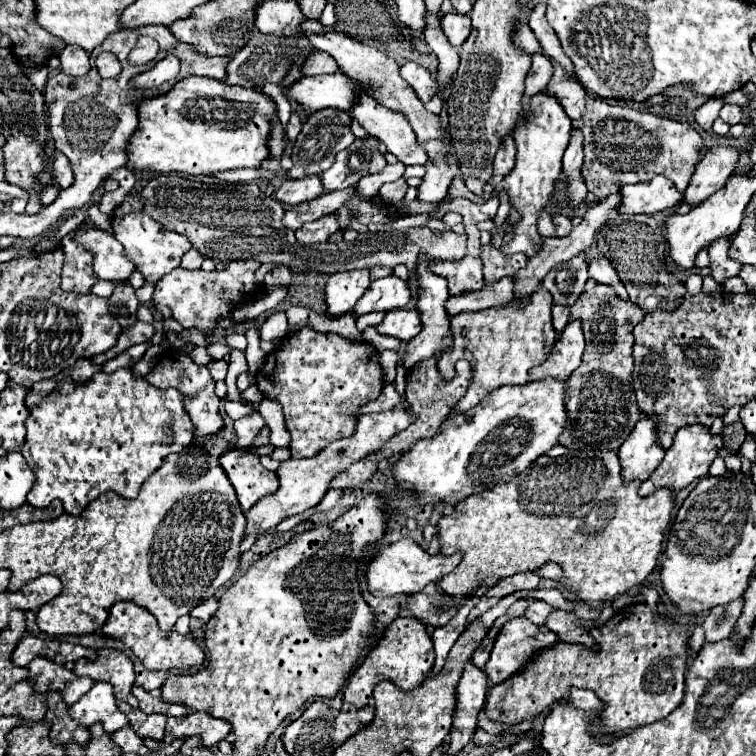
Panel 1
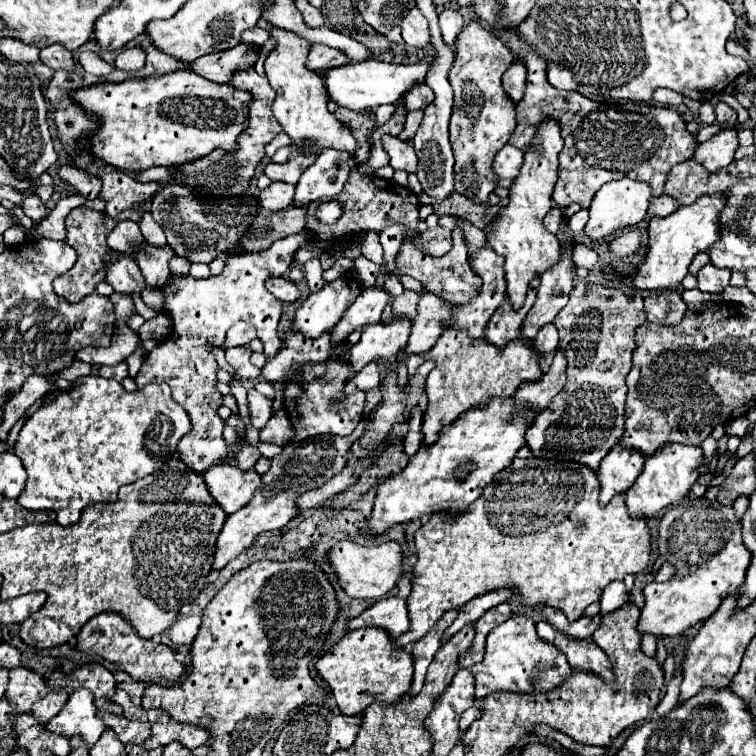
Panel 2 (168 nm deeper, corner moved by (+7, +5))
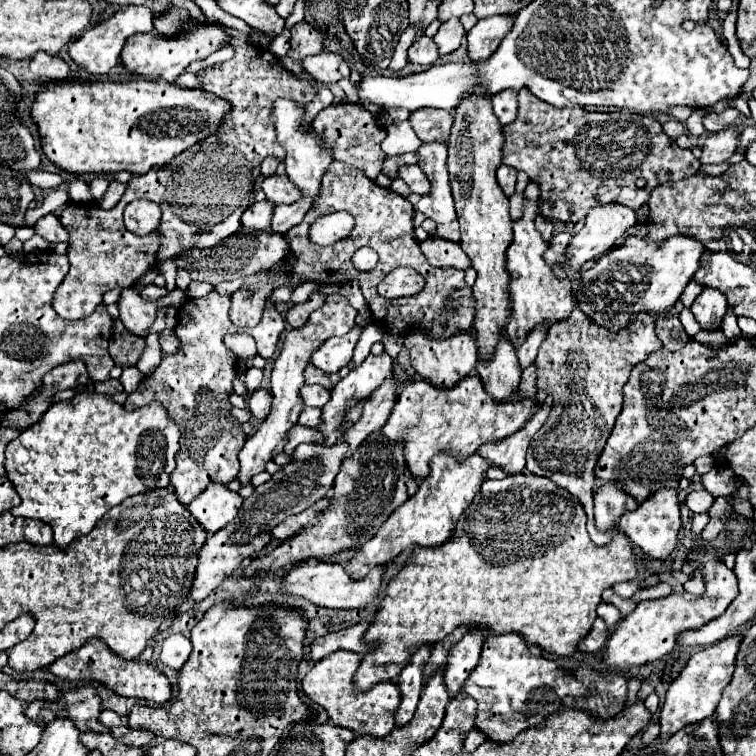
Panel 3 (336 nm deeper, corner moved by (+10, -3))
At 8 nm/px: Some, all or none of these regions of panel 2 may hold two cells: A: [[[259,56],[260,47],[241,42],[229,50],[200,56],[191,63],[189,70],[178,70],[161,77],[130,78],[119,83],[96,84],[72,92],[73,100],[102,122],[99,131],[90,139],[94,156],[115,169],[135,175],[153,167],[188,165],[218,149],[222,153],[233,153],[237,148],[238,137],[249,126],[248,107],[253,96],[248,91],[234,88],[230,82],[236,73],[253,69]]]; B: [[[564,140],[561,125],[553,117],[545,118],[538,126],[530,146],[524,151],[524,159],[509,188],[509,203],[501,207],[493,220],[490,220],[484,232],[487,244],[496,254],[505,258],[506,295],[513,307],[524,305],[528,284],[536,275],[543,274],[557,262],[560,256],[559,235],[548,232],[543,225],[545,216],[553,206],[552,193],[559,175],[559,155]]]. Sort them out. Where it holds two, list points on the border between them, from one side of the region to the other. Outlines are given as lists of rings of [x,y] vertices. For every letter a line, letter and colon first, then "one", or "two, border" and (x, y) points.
A: two, border (189, 69), (207, 79), (229, 83)
B: one

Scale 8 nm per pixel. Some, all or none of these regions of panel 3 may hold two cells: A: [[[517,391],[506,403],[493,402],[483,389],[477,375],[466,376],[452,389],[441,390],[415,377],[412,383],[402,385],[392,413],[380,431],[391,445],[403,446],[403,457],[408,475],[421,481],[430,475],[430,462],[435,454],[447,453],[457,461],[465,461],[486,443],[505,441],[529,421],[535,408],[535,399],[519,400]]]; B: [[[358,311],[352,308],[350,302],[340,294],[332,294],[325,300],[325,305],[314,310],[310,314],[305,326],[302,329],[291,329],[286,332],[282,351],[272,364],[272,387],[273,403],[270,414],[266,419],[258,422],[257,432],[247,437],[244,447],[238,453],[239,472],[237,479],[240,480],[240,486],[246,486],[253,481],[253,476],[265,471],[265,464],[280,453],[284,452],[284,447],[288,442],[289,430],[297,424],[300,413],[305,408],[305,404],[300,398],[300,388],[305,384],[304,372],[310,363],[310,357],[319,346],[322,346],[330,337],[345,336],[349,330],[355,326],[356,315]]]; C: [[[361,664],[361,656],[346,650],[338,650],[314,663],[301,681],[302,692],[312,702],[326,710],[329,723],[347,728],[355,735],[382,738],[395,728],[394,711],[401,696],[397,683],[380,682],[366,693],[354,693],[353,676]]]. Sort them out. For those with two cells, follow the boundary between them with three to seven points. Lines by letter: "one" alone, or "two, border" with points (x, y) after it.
A: one
B: one
C: one

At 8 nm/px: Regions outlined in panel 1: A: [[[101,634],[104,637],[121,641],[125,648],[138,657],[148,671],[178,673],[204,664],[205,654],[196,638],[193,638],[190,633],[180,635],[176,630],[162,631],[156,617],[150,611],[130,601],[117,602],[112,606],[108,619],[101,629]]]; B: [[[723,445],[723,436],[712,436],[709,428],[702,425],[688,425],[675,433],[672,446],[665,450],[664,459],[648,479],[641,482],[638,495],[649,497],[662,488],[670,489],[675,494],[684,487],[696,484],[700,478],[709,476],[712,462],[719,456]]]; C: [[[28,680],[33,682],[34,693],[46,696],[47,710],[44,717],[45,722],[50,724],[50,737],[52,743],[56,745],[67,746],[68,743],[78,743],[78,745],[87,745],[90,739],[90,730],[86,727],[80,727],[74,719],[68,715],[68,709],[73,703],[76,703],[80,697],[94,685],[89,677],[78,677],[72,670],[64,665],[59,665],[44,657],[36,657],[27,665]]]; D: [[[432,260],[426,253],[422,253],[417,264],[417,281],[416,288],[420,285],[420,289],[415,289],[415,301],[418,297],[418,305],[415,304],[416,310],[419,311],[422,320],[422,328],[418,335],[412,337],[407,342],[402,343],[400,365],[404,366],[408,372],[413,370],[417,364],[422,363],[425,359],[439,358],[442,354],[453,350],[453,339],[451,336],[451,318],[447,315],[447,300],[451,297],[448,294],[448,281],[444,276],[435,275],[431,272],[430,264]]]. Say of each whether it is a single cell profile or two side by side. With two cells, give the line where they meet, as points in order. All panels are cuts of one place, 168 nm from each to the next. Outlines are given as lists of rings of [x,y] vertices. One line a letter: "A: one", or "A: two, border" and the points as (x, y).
A: one
B: one
C: two, border (46, 696), (50, 691), (54, 691), (68, 708)
D: one

